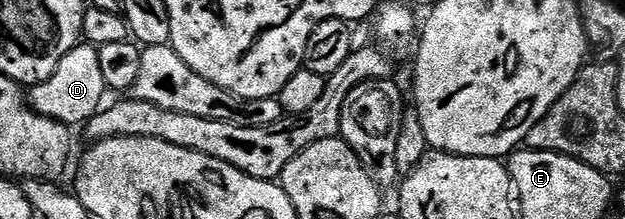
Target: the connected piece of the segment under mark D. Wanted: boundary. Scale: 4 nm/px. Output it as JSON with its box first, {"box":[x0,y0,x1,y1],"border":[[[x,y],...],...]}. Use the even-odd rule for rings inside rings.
{"box":[29,45,108,125],"border":[[[80,45],[61,57],[61,65],[53,73],[51,79],[44,83],[36,83],[29,91],[29,105],[38,115],[55,119],[68,125],[86,124],[104,106],[103,95],[108,94],[105,77],[101,74],[101,57],[99,48]]]}

